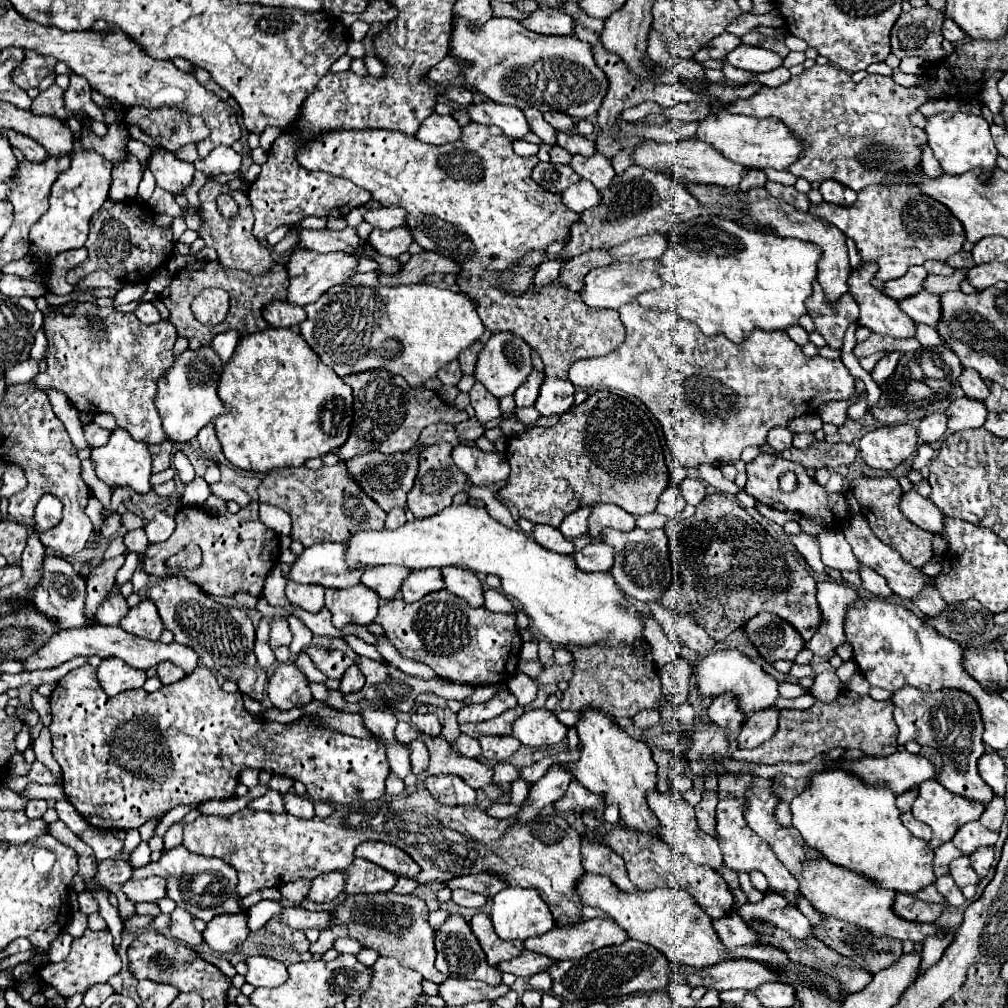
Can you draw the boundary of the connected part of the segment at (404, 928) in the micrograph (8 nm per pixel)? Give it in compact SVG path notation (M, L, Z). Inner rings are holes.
M399 894L349 896L345 904L333 910L335 924L331 926L331 930L321 932L319 940L311 944L309 950L311 954L323 954L331 948L335 938L351 936L351 938L357 938L365 948L373 948L381 956L393 956L405 968L421 972L425 980L441 984L445 982L445 976L435 968L435 936L429 926L427 914L429 910L425 902L413 894L407 894L407 896L399 896Z

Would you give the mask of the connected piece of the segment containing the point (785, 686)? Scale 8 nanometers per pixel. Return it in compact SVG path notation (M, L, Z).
M781 682L779 692L783 698L797 698L801 694L807 694L807 688L803 688L799 684L791 684L791 682Z

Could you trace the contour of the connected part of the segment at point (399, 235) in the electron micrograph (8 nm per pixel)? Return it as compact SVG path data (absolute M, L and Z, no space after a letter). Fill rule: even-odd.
M401 226L401 228L385 230L385 232L373 230L369 236L369 242L377 248L379 254L399 258L413 244L413 236L411 236L411 230L407 226Z

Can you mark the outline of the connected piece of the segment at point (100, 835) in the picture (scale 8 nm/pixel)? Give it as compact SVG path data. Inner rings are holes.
M89 828L89 830L85 830L81 834L81 840L87 842L93 848L97 860L115 858L115 856L119 856L123 852L123 840L115 838L113 832L107 832L103 828Z

